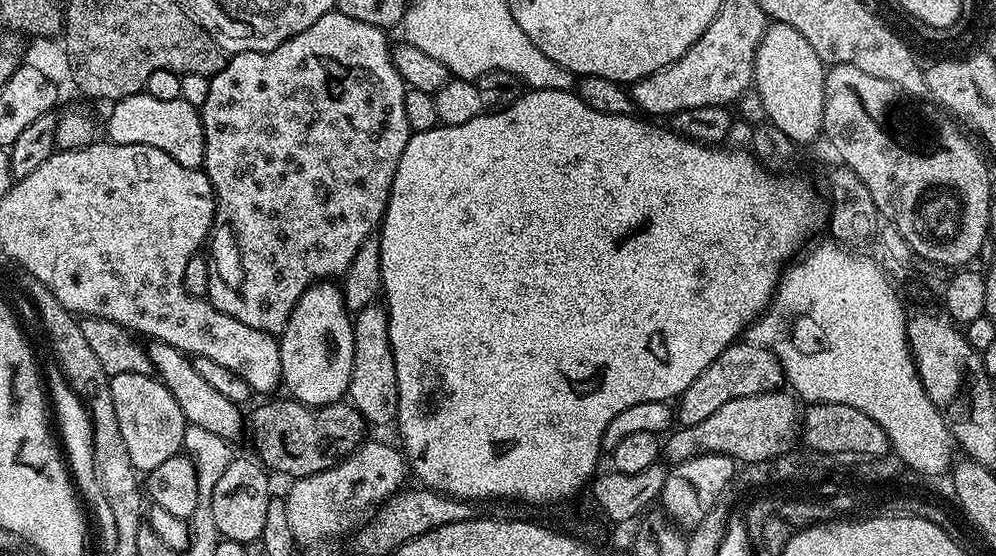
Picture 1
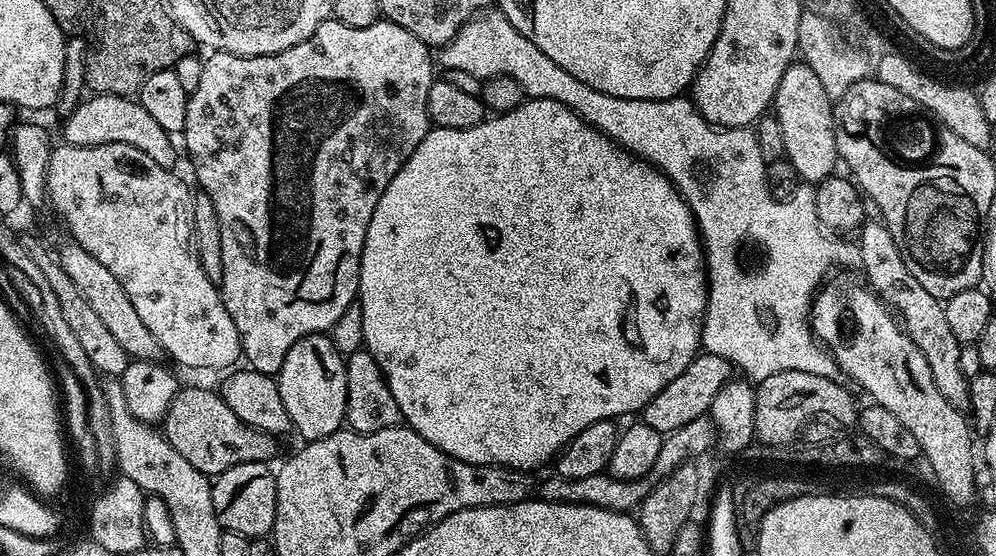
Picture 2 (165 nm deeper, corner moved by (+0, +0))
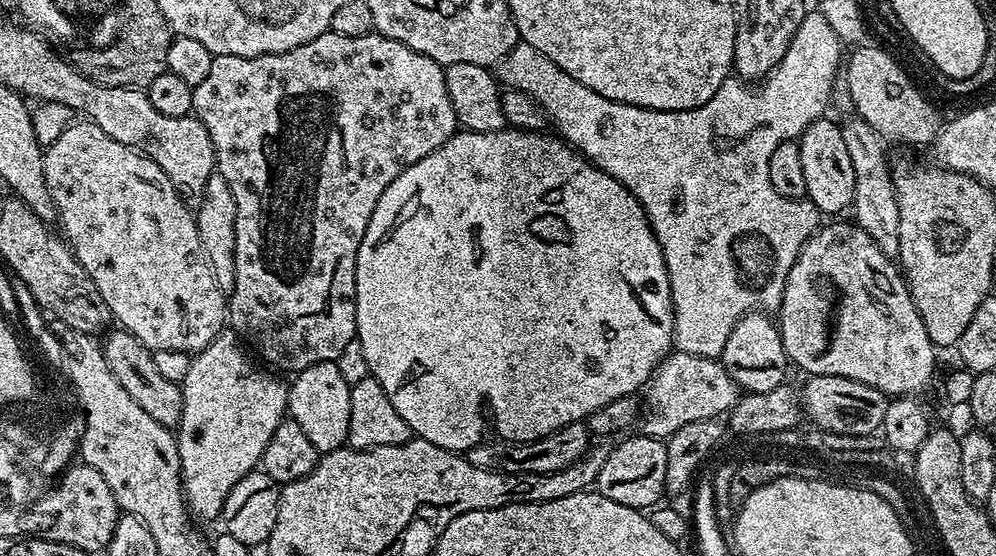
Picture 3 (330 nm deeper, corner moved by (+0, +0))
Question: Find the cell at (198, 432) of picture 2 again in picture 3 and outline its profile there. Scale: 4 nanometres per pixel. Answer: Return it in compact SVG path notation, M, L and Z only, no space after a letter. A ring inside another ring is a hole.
M109 331L103 337L105 340L102 340L106 366L110 366L110 374L118 378L118 386L122 386L122 390L126 390L126 394L130 394L130 398L134 398L134 402L138 402L138 406L142 406L142 410L146 410L146 414L154 418L154 422L169 430L175 429L180 422L181 385L170 378L162 378L158 366L154 366L152 349L140 344L138 338L134 338L129 332L115 331Z

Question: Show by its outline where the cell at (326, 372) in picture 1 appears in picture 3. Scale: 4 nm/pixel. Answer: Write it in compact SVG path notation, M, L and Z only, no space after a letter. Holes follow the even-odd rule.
M334 360L318 362L314 366L306 366L306 370L295 373L288 389L287 415L306 433L306 438L314 442L314 446L322 454L332 452L335 448L343 448L348 443L350 430L350 390L352 385L342 378L342 370Z

